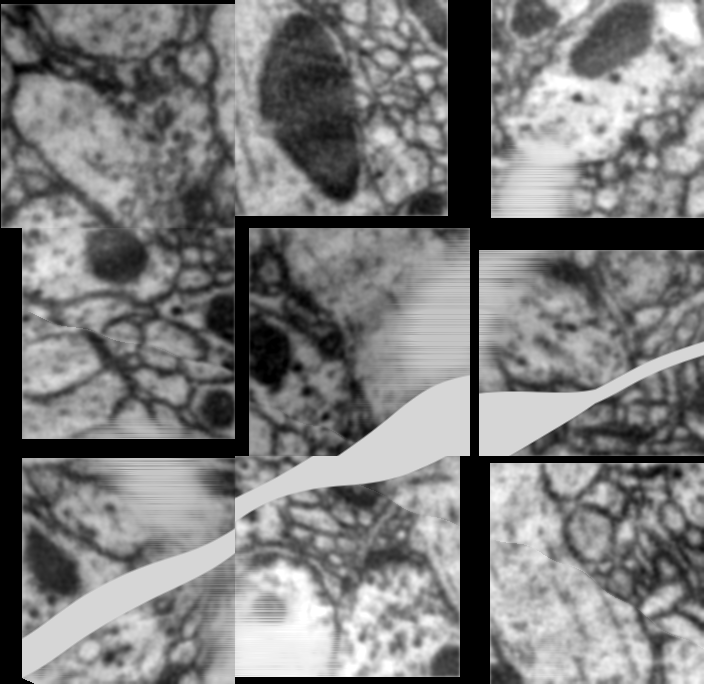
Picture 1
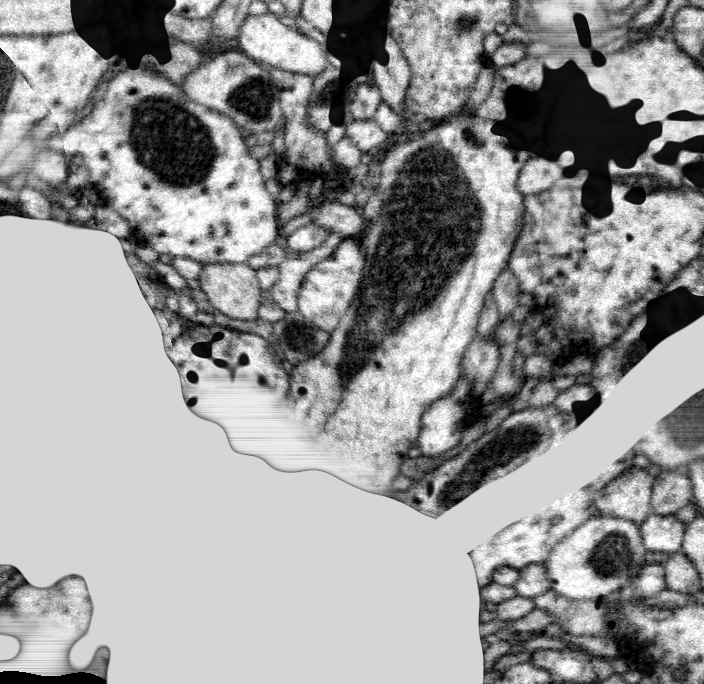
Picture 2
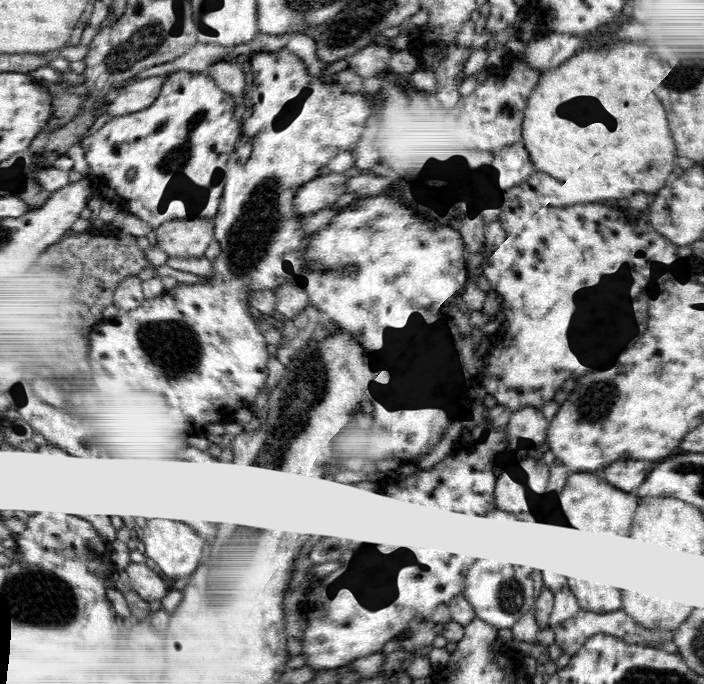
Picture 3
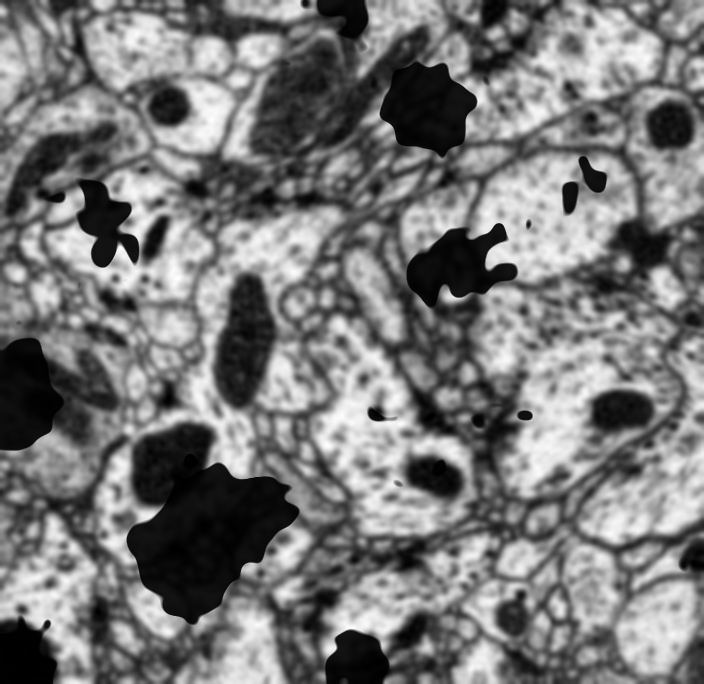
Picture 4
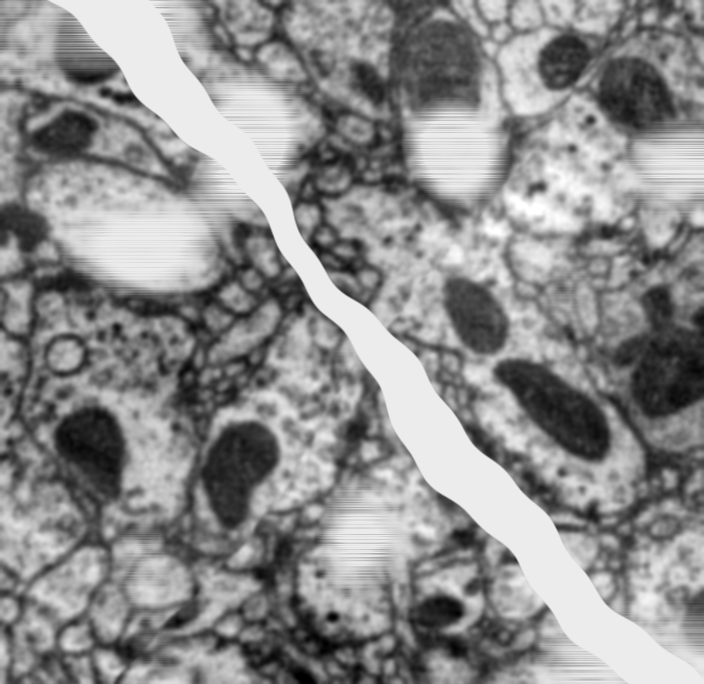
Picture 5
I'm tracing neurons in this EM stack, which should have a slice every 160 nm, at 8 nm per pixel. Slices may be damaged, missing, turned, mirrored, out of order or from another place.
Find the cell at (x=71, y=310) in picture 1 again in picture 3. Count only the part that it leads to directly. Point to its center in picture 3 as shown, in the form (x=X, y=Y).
(x=629, y=476)

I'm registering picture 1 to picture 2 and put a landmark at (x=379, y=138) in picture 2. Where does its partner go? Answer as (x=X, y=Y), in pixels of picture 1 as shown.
(x=358, y=30)

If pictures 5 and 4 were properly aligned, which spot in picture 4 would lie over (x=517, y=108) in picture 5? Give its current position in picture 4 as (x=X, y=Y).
(x=197, y=144)

